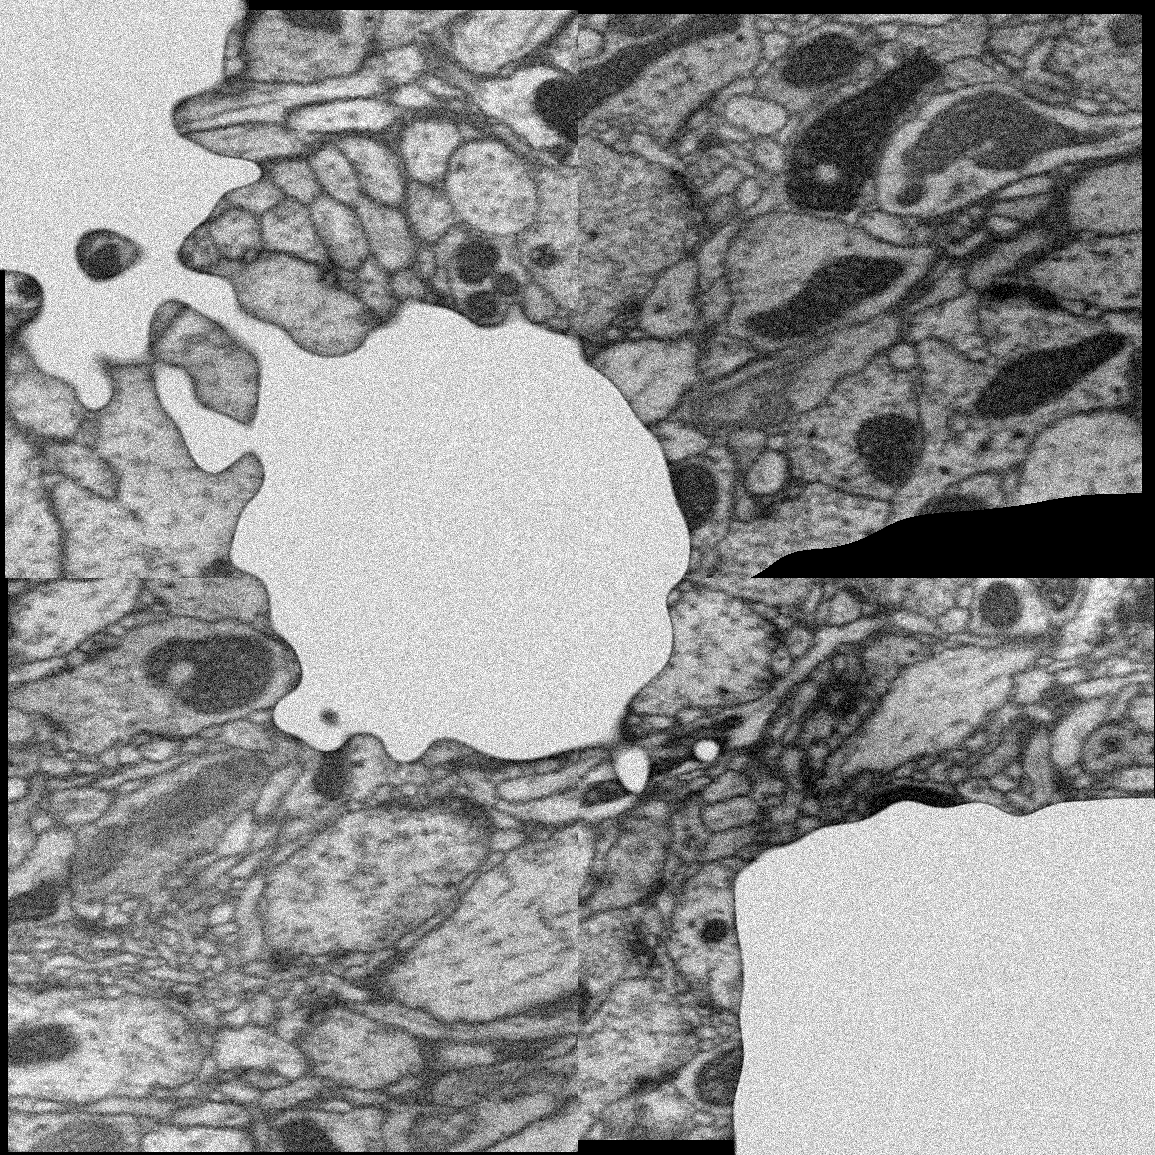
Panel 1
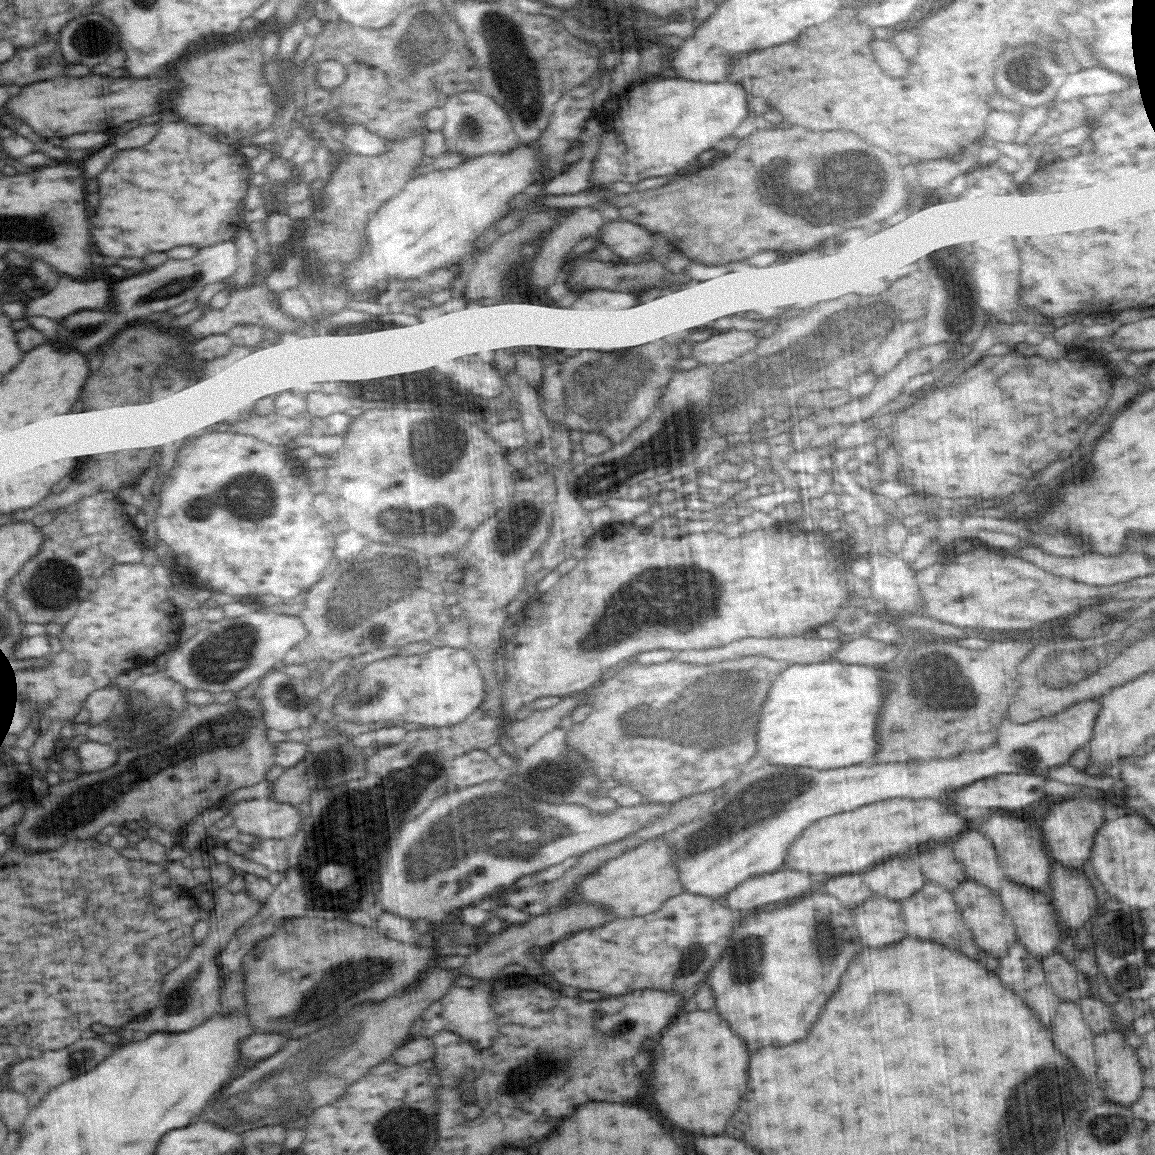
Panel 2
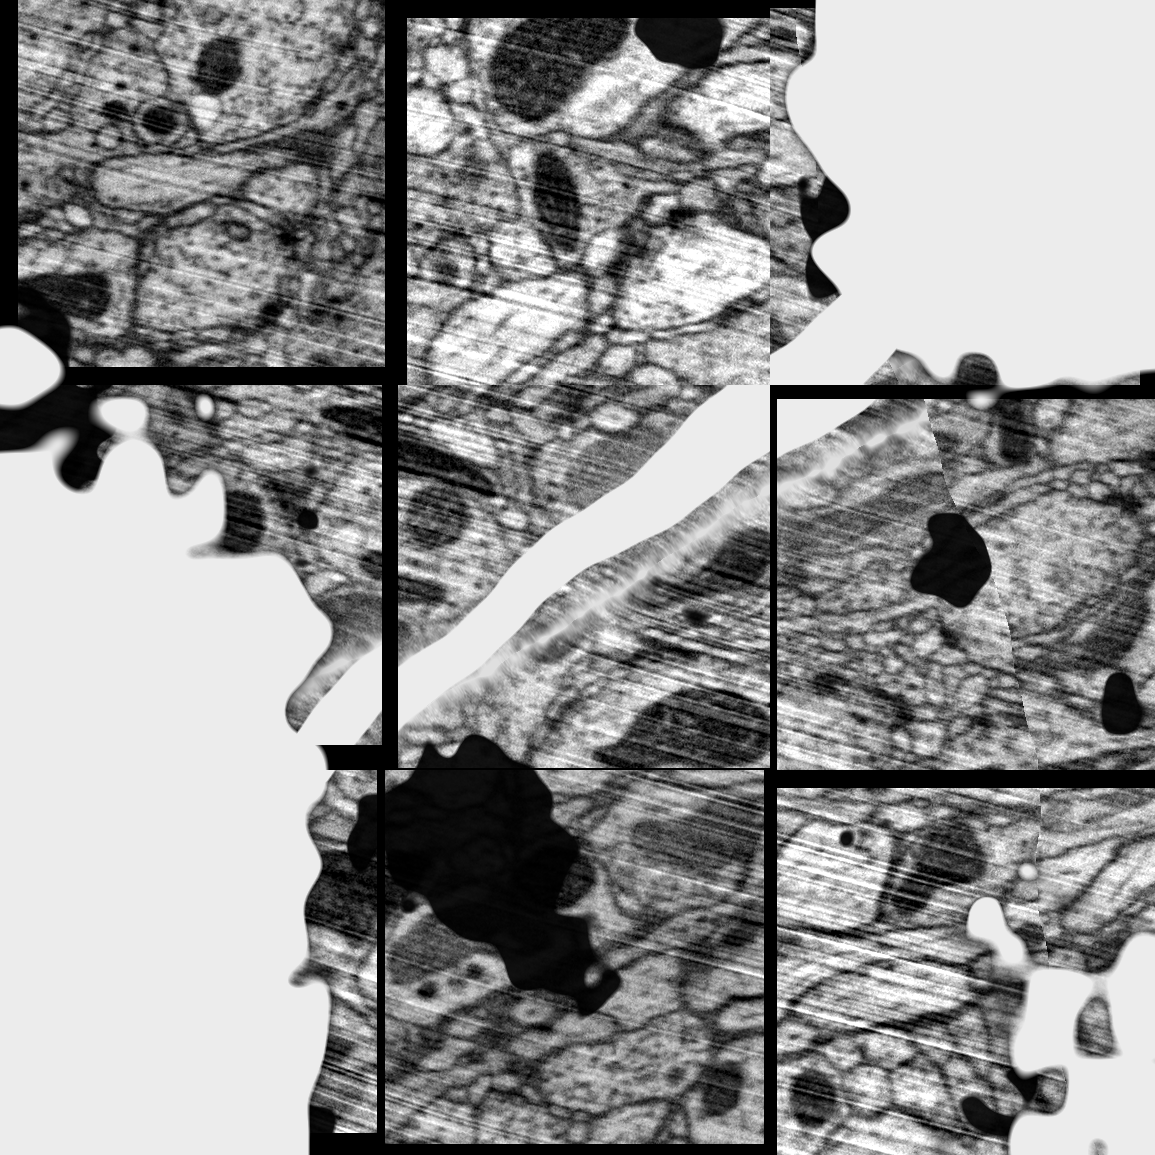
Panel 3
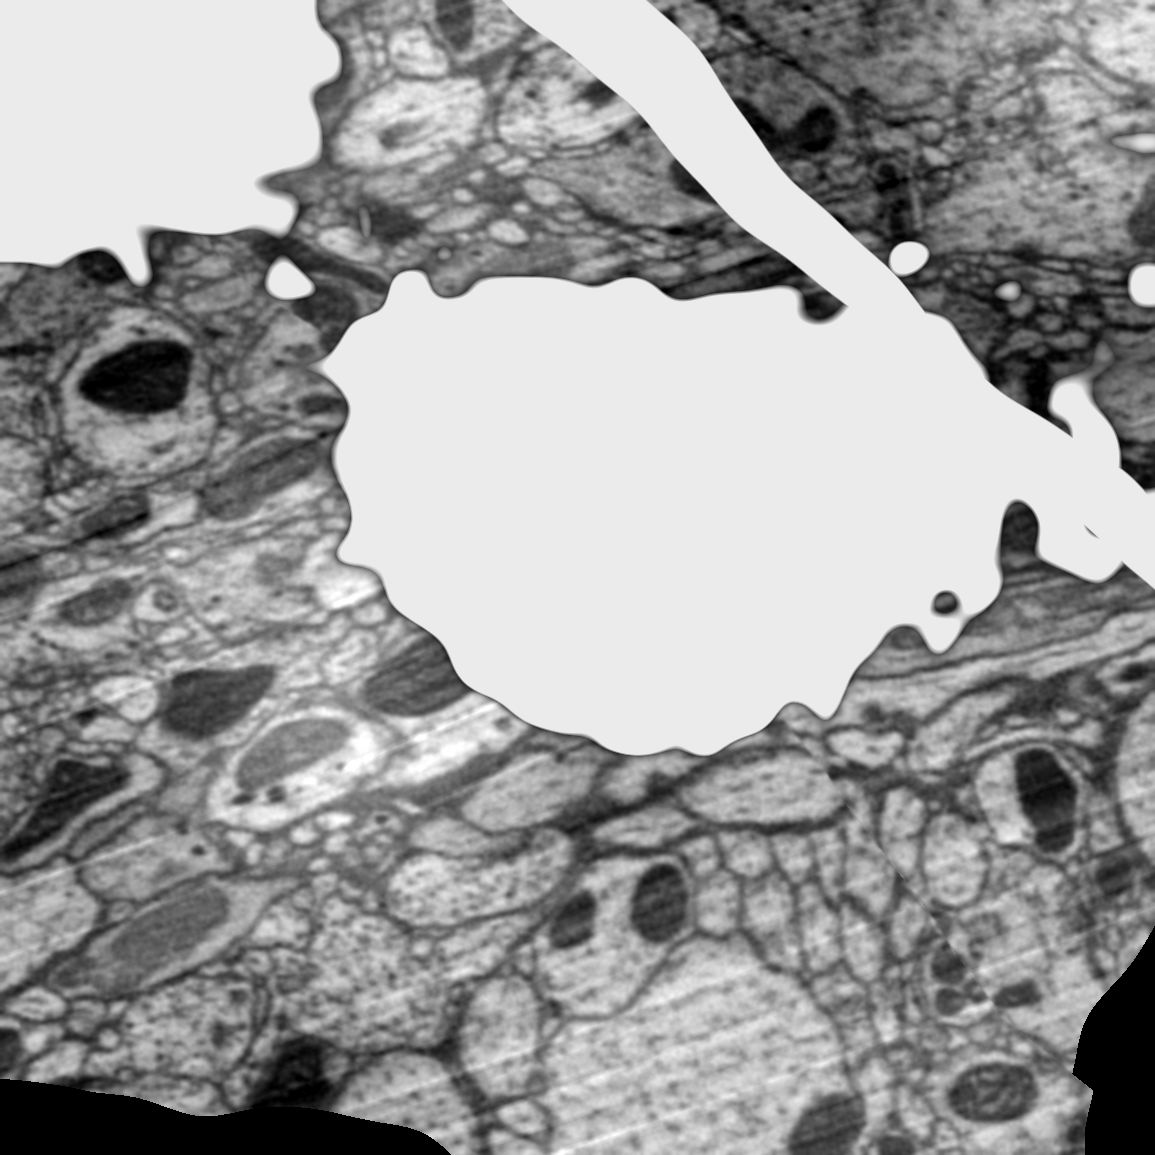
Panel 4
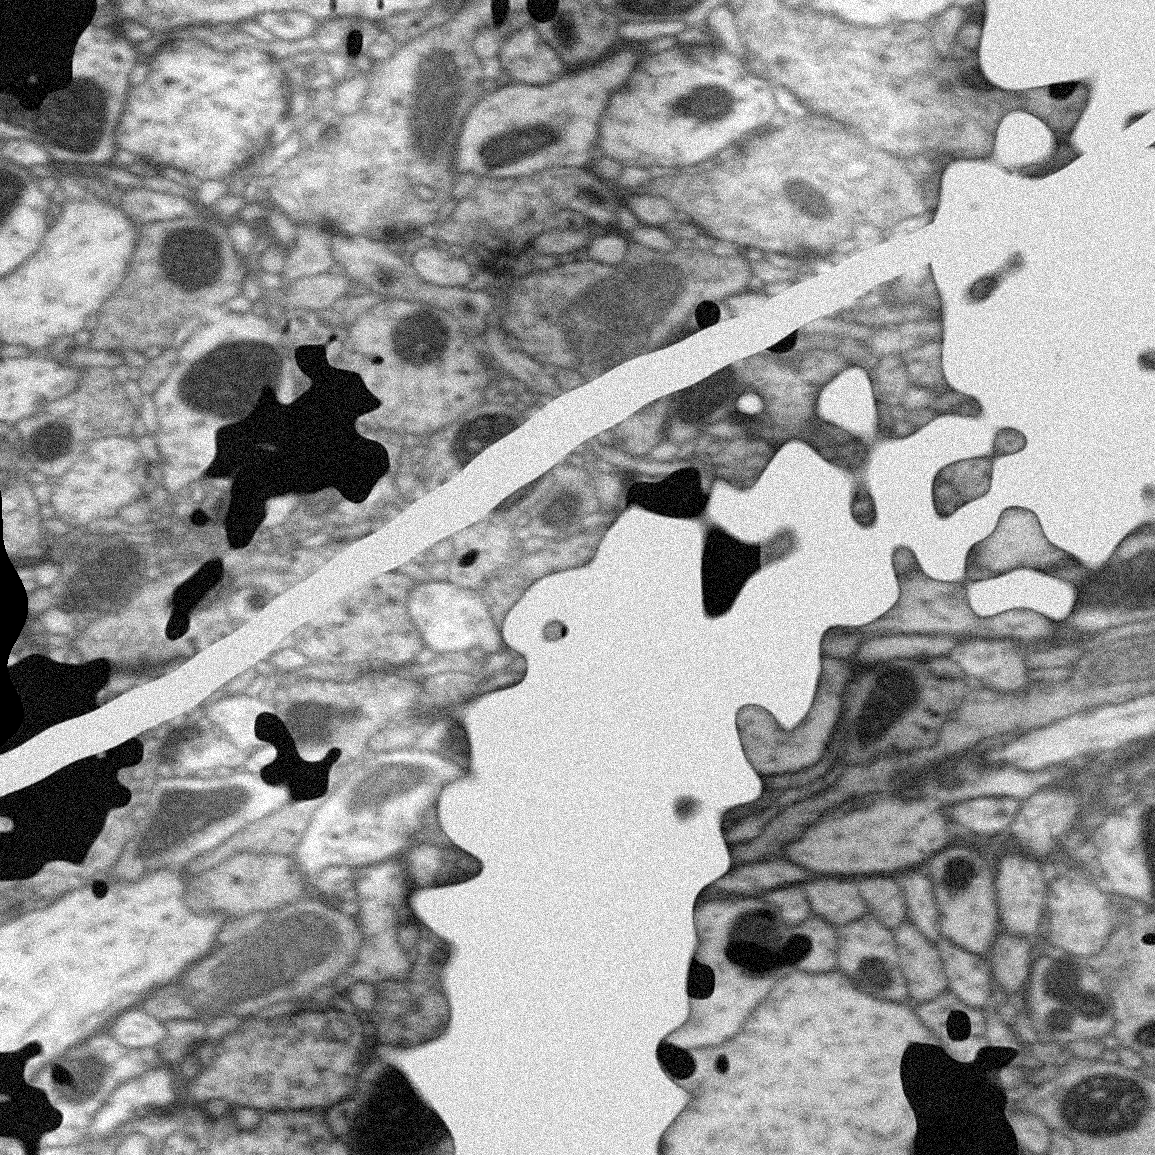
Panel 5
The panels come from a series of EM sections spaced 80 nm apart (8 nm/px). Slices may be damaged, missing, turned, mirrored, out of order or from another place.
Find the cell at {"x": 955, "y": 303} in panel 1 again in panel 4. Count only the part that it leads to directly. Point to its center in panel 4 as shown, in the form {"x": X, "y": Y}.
{"x": 281, "y": 925}

